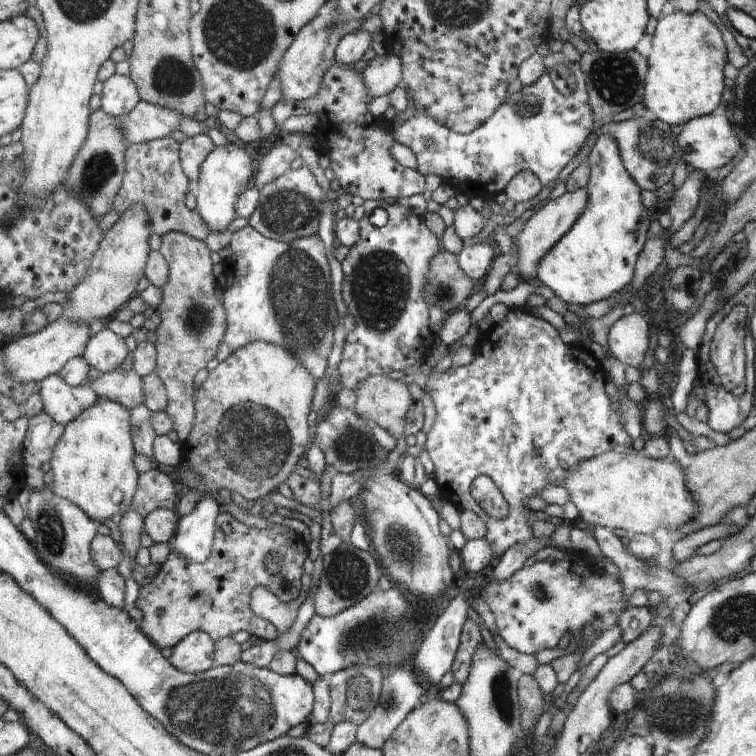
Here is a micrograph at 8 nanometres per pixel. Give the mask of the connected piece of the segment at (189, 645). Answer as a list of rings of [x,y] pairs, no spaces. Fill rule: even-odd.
[[[198,631],[186,637],[173,649],[171,661],[183,672],[200,674],[220,666],[217,641],[209,632]]]

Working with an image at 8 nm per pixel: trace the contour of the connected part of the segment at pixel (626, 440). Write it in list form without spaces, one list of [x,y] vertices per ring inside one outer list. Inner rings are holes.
[[[512,306],[506,317],[501,322],[493,322],[492,326],[480,331],[480,337],[478,344],[476,345],[476,352],[473,360],[469,364],[462,366],[453,366],[447,369],[445,372],[435,372],[430,374],[426,381],[424,390],[430,394],[432,402],[436,409],[436,421],[430,432],[428,432],[427,440],[423,446],[426,448],[432,462],[434,463],[434,478],[436,484],[438,484],[439,494],[443,496],[448,502],[452,503],[460,510],[475,512],[485,523],[487,533],[484,539],[489,542],[489,545],[493,547],[493,553],[495,554],[494,564],[500,560],[511,547],[516,545],[525,545],[527,542],[532,541],[532,520],[528,518],[530,514],[530,508],[526,506],[526,500],[534,494],[538,494],[542,488],[546,486],[560,485],[563,486],[566,476],[569,473],[575,472],[575,467],[588,461],[589,458],[600,457],[602,452],[611,450],[620,444],[620,452],[631,453],[634,448],[630,446],[632,444],[632,437],[628,436],[620,424],[620,416],[616,414],[616,410],[620,407],[620,400],[612,404],[610,398],[604,391],[604,370],[602,366],[596,362],[596,358],[592,356],[591,352],[587,350],[580,350],[580,348],[572,348],[572,346],[566,346],[558,331],[554,330],[554,326],[548,323],[542,317],[537,318],[530,312],[522,312],[520,307]],[[482,475],[489,476],[500,489],[502,496],[506,499],[509,506],[509,513],[503,519],[496,519],[491,517],[485,509],[476,501],[472,495],[472,486],[476,478]]]

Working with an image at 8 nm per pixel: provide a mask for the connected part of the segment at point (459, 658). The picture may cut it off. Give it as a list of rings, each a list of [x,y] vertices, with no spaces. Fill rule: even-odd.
[[[468,618],[461,632],[460,646],[455,654],[455,661],[451,666],[456,684],[462,686],[468,680],[473,658],[482,642],[480,628]]]

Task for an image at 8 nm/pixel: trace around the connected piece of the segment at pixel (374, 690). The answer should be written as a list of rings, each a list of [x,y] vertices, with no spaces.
[[[352,665],[329,675],[328,678],[331,690],[329,720],[334,724],[349,720],[358,726],[370,716],[370,713],[376,708],[378,701],[381,700],[381,689],[384,688],[384,678],[382,677],[380,668],[377,666]]]

